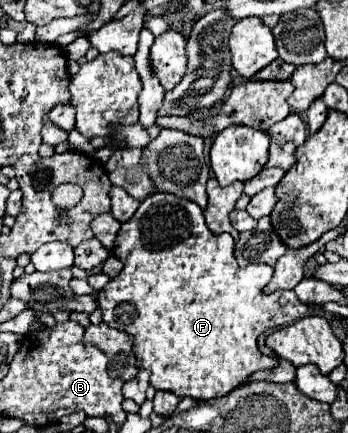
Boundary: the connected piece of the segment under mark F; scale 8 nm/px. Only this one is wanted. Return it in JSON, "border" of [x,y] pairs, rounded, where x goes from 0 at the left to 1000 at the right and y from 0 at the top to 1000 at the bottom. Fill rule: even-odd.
{"border":[[[445,446],[405,464],[405,478],[388,487],[388,497],[348,520],[325,589],[342,594],[359,617],[290,667],[279,700],[307,751],[388,778],[388,843],[405,857],[388,875],[359,885],[353,912],[359,921],[382,921],[394,935],[411,935],[417,926],[428,871],[451,903],[486,903],[497,912],[549,917],[566,926],[664,908],[670,898],[704,889],[733,857],[796,848],[790,824],[744,811],[744,774],[761,760],[848,746],[853,737],[876,732],[888,714],[842,672],[790,672],[779,681],[756,681],[756,663],[773,654],[784,617],[687,617],[670,589],[670,547],[658,538],[612,543],[589,520],[583,483],[555,464],[503,455],[491,446]]]}

